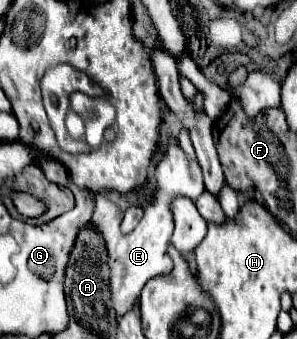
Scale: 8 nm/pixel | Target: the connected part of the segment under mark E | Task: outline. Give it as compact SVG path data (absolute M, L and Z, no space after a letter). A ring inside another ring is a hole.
M169 138L169 146L167 152L163 154L161 162L155 168L155 190L153 190L153 198L149 202L149 206L145 208L145 216L139 222L139 226L131 232L131 234L121 234L118 230L120 225L120 209L103 198L103 194L95 192L95 212L93 212L93 224L99 228L99 232L103 234L105 242L107 242L107 250L109 250L109 268L111 268L111 292L113 292L113 306L117 310L117 316L125 314L133 302L139 298L145 282L157 274L167 274L173 266L171 266L171 258L167 256L167 246L169 246L169 238L173 234L173 212L171 212L171 204L175 198L185 196L191 200L197 200L205 186L203 186L203 176L201 176L201 168L195 160L189 160L187 154L183 152L181 144L177 138Z

